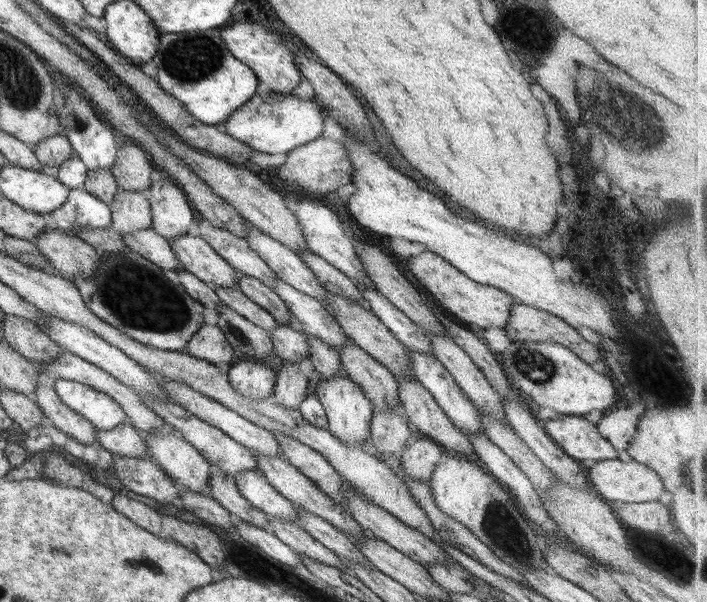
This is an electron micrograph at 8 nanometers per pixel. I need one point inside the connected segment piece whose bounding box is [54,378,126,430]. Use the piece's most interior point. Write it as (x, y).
(100, 409)

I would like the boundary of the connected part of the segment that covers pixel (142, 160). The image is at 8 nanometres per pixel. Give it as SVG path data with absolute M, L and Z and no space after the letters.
M134 141L118 147L111 173L122 190L147 193L152 185L152 160Z

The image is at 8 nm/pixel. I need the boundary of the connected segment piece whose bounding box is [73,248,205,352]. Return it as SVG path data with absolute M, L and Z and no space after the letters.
M124 248L119 254L102 255L92 277L76 277L73 283L96 316L146 346L183 352L199 328L205 326L204 305L190 297L182 285L171 282L156 264L129 248Z

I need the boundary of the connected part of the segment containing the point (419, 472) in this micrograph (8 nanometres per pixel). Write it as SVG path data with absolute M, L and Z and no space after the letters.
M417 435L410 444L400 450L398 455L405 474L409 478L424 479L424 481L429 481L434 468L446 459L442 446L430 437L422 435Z

